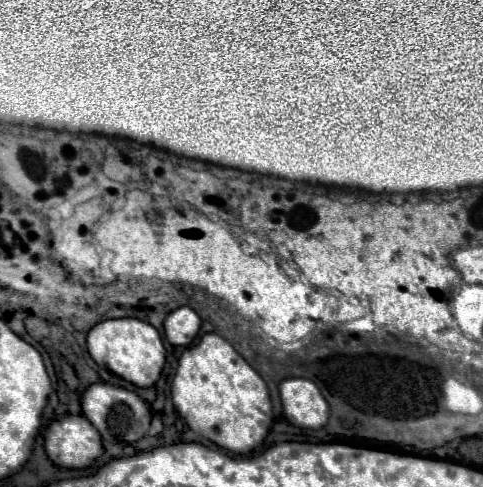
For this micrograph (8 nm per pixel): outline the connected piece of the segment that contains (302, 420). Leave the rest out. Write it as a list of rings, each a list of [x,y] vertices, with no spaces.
[[[287,378],[279,384],[285,418],[299,428],[323,428],[329,418],[329,406],[319,388],[307,378]]]

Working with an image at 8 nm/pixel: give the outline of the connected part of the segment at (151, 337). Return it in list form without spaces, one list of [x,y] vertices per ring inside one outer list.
[[[117,318],[117,320],[103,320],[95,324],[87,334],[87,348],[91,358],[103,366],[109,368],[113,374],[121,376],[123,380],[139,386],[149,388],[153,386],[163,370],[165,364],[165,348],[159,332],[137,318]]]

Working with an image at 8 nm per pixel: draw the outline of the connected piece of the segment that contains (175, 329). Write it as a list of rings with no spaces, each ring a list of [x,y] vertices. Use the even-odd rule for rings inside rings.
[[[181,306],[165,318],[165,336],[173,346],[189,346],[197,336],[199,326],[199,316],[189,306]]]

